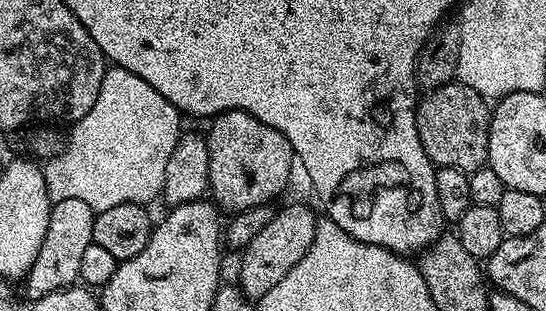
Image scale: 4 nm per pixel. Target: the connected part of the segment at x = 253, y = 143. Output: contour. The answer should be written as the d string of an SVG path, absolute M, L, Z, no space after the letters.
M227 110L223 114L216 114L210 119L211 127L205 130L207 147L209 148L209 194L216 206L223 212L234 212L237 210L245 210L247 208L257 208L258 206L266 206L274 203L275 197L282 192L287 186L287 181L291 178L291 162L293 166L293 151L289 140L281 132L277 132L277 128L269 128L269 124L261 124L261 120L257 120L257 116L253 116L249 112L241 112L240 110Z

